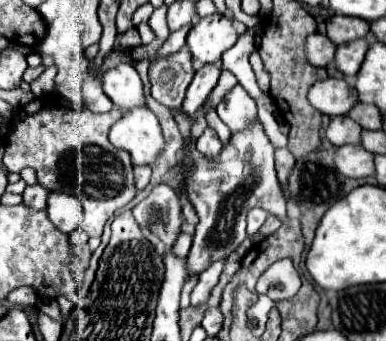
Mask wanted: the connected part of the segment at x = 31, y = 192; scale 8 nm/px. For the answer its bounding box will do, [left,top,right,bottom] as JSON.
[22,184,50,210]

